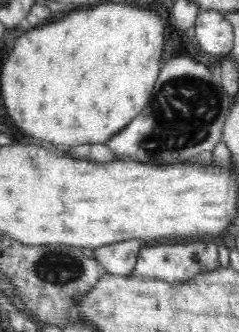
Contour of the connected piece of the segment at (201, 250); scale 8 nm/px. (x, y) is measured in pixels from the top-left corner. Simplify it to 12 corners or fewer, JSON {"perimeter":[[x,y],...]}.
{"perimeter":[[212,241],[140,248],[130,274],[186,281],[218,263]]}

